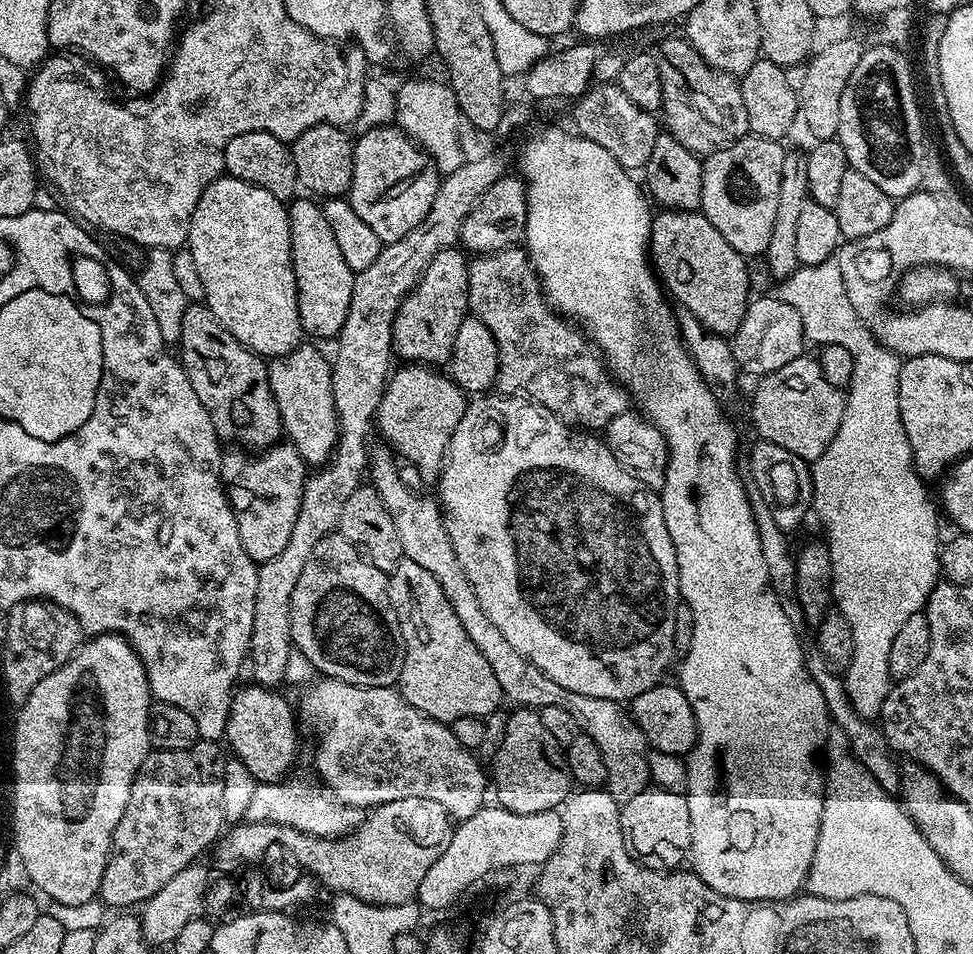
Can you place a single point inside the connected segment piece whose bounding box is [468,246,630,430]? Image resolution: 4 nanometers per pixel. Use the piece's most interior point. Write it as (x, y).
(542, 357)

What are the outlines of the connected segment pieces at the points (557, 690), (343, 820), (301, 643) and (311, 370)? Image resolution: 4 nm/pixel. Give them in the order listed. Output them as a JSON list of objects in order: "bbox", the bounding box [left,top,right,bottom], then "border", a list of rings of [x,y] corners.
[{"bbox":[370,446,650,802],"border":[[[381,446],[370,456],[370,484],[375,488],[378,498],[382,498],[382,506],[390,510],[390,518],[394,518],[394,527],[398,529],[398,538],[402,542],[404,556],[418,562],[429,574],[438,578],[438,586],[442,586],[442,594],[458,614],[458,622],[462,622],[462,630],[470,634],[470,642],[482,650],[482,658],[490,662],[490,670],[494,670],[494,678],[498,678],[498,686],[503,699],[512,706],[539,710],[546,706],[562,706],[570,718],[581,730],[581,733],[594,738],[598,750],[602,750],[602,758],[606,758],[606,789],[616,801],[623,802],[634,798],[644,788],[649,787],[648,753],[650,745],[642,730],[632,719],[629,709],[623,703],[606,698],[590,698],[586,694],[574,694],[574,690],[566,690],[566,686],[558,686],[554,678],[542,674],[538,666],[534,666],[510,642],[490,617],[482,610],[482,602],[478,602],[478,594],[474,594],[474,586],[470,586],[470,578],[462,570],[458,562],[458,554],[454,554],[454,546],[450,542],[450,534],[444,525],[444,514],[435,499],[419,496],[406,481],[400,477],[401,465],[391,448]]]},{"bbox":[244,780,358,836],"border":[[[302,780],[298,784],[257,783],[251,797],[250,806],[246,809],[244,820],[248,822],[267,822],[297,828],[299,832],[309,832],[315,836],[347,836],[358,823],[357,809],[341,804],[331,792],[319,783],[307,784]]]},{"bbox":[292,536,404,688],"border":[[[345,536],[322,538],[292,595],[292,643],[321,677],[390,688],[399,681],[404,639],[388,593],[389,573],[378,570]]]},{"bbox":[268,342,338,466],"border":[[[301,342],[285,356],[277,356],[268,364],[270,390],[278,402],[280,419],[284,422],[287,439],[298,450],[305,465],[323,466],[328,463],[338,438],[338,418],[334,410],[332,366],[312,342]]]}]

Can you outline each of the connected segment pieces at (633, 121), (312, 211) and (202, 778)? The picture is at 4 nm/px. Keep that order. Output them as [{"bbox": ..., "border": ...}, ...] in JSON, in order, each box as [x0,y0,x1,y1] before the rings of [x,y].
[{"bbox":[572,82,662,170],"border":[[[616,82],[597,83],[573,104],[576,105],[572,108],[572,120],[576,123],[574,128],[579,135],[590,142],[598,142],[602,150],[610,150],[610,154],[614,154],[622,167],[629,170],[643,169],[650,154],[654,154],[654,142],[662,135],[661,125],[653,113],[630,102],[630,98],[626,98],[626,94]]]},{"bbox":[287,199,356,338],"border":[[[293,199],[287,205],[300,326],[307,335],[309,332],[312,336],[336,338],[346,322],[346,310],[350,310],[356,273],[346,266],[346,258],[342,258],[342,249],[334,238],[334,230],[330,230],[330,222],[326,222],[323,207],[315,199],[300,199]]]},{"bbox":[98,739,226,910],"border":[[[199,739],[188,748],[162,748],[149,751],[148,757],[142,762],[142,766],[138,770],[138,774],[132,783],[130,802],[126,802],[126,814],[122,814],[122,822],[118,822],[118,826],[114,830],[112,849],[108,851],[106,870],[102,874],[102,882],[100,883],[98,896],[101,901],[104,899],[110,907],[116,908],[112,910],[128,910],[131,909],[128,908],[131,904],[136,904],[136,906],[143,905],[145,900],[148,900],[154,894],[158,894],[158,890],[162,890],[166,886],[166,882],[170,882],[170,878],[174,878],[174,874],[178,874],[182,870],[189,868],[191,864],[197,863],[197,861],[201,859],[200,855],[202,855],[212,843],[213,847],[213,845],[221,839],[222,833],[226,828],[222,808],[223,772],[226,752],[223,747],[221,747],[222,749],[220,749],[220,747],[221,745],[217,743],[217,741]]]}]

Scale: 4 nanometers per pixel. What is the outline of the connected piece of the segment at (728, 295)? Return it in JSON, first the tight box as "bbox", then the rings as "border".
{"bbox":[650,211,752,338],"border":[[[657,211],[652,217],[650,262],[671,297],[680,302],[679,307],[692,312],[704,328],[725,338],[739,330],[744,315],[747,314],[752,291],[749,261],[738,250],[734,250],[734,246],[730,246],[730,242],[726,242],[722,234],[718,234],[716,227],[704,217],[703,212]]]}

